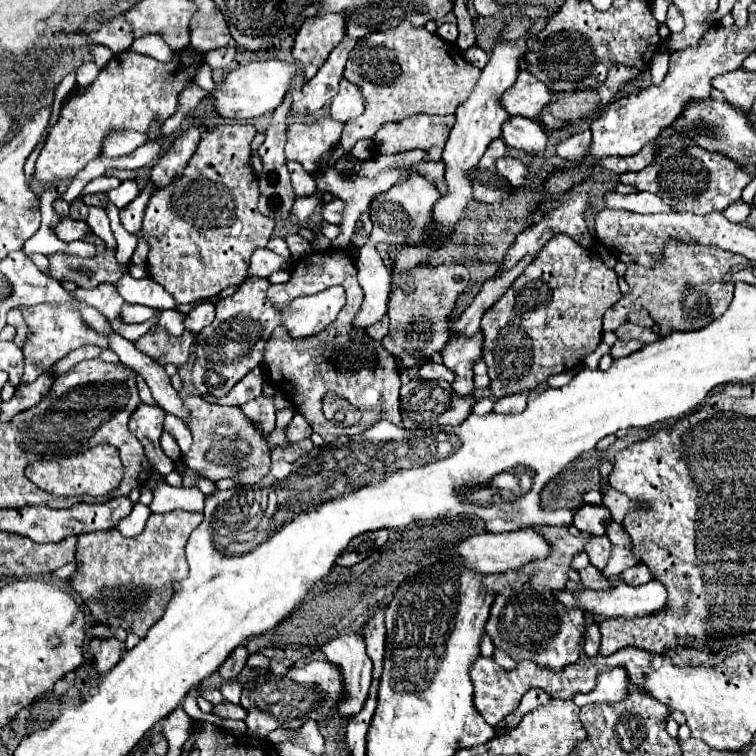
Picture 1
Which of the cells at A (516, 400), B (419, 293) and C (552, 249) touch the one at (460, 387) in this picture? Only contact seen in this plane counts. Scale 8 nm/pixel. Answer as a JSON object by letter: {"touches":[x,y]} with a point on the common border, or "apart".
{"A":"apart","B":{"touches":[445,345]},"C":{"touches":[483,342]}}

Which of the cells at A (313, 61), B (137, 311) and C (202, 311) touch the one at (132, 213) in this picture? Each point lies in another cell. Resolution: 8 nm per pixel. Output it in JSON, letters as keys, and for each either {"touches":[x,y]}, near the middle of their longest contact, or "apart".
{"A":"apart","B":"apart","C":"apart"}

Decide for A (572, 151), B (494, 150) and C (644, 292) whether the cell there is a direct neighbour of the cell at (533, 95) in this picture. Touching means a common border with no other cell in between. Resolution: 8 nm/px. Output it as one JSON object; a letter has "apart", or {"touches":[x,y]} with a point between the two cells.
{"A":"apart","B":"apart","C":"apart"}

